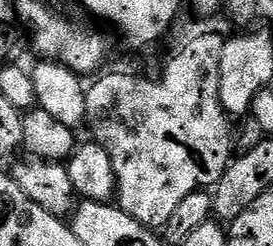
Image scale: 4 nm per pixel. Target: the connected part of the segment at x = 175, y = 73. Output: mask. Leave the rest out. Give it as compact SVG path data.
M217 32L195 37L186 48L174 54L161 80L109 72L106 76L98 75L98 80L86 87L85 123L88 131L93 131L92 139L103 146L111 158L117 179L116 203L143 226L164 229L167 218L171 218L179 202L183 202L187 194L216 186L234 159L235 128L231 117L223 110L223 102L219 102L219 54L223 54L225 42L226 37Z

